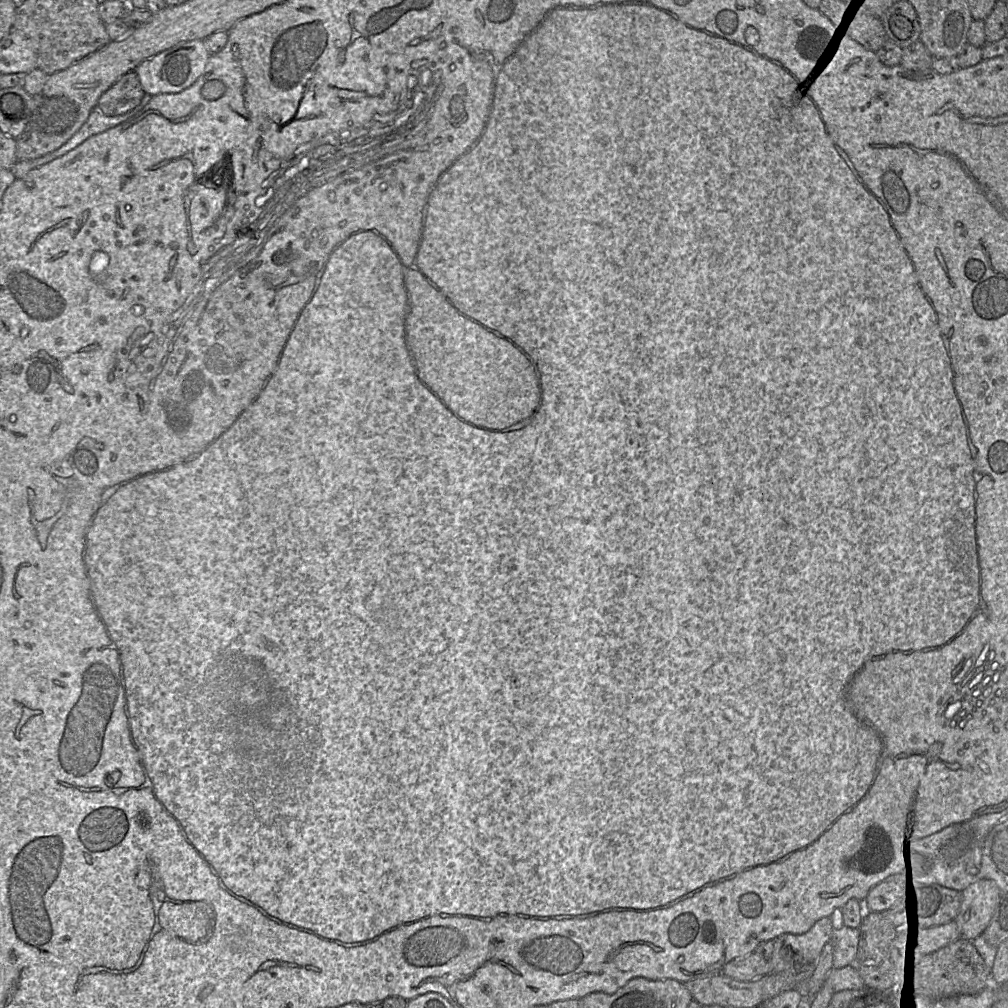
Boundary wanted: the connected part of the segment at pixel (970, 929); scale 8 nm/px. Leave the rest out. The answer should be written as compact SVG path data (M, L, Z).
M980 879L963 890L959 913L955 919L961 938L974 940L988 927L1001 890L991 879Z

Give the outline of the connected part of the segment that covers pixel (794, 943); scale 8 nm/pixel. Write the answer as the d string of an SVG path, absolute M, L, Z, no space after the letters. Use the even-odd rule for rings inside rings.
M824 917L804 934L782 934L778 938L800 957L800 964L815 964L832 932L832 918Z

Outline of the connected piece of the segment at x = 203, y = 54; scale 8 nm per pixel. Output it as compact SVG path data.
M186 41L143 61L135 71L145 93L150 95L179 93L190 87L204 72L209 57L205 41Z

